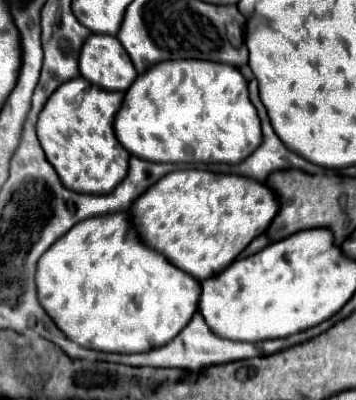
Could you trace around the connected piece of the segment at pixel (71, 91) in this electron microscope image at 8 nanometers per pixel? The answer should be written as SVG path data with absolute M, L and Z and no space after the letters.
M82 76L64 82L46 100L38 124L36 136L46 154L46 160L54 166L60 182L74 192L84 194L108 194L128 174L130 154L114 136L114 116L120 110L124 94L102 90Z

